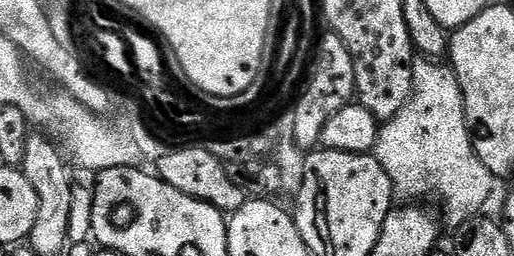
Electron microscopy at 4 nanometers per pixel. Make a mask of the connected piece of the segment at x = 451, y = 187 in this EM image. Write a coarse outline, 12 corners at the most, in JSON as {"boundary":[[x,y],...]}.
{"boundary":[[414,57],[413,94],[371,153],[394,195],[455,232],[495,179],[457,75]]}

